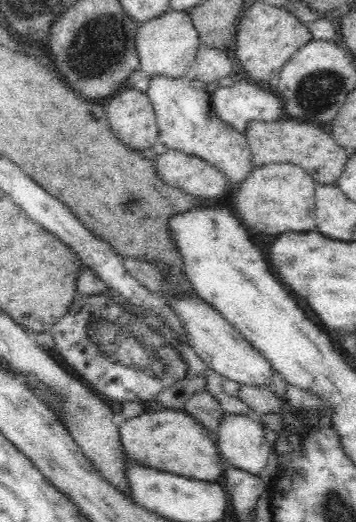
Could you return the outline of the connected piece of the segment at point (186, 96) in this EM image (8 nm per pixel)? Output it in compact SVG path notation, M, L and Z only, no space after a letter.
M151 76L147 88L153 110L155 111L158 130L158 142L167 150L180 150L204 158L226 178L226 190L233 190L244 182L249 172L255 167L244 133L237 132L231 125L225 124L211 108L211 94L205 91L205 82L186 76L169 78Z

